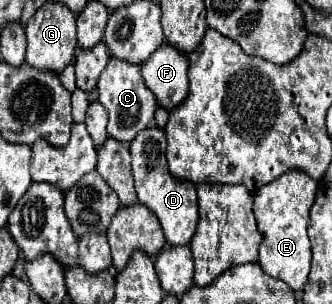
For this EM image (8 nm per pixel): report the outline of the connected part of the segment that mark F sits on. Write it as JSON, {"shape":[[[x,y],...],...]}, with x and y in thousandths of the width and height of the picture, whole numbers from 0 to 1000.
{"shape":[[[491,145],[485,158],[473,158],[443,204],[425,211],[425,243],[431,263],[443,276],[443,289],[473,316],[473,336],[485,349],[497,349],[503,362],[515,362],[521,349],[545,342],[569,303],[569,276],[563,276],[563,184],[545,178],[545,164],[533,164],[515,145]]]}

